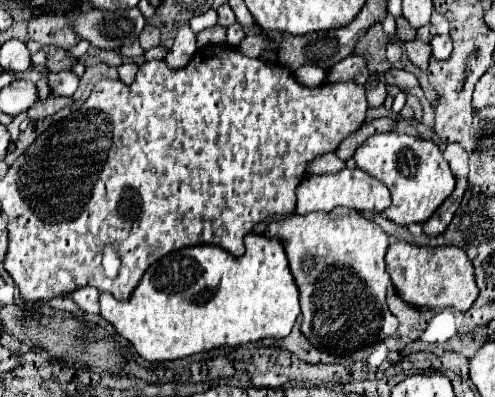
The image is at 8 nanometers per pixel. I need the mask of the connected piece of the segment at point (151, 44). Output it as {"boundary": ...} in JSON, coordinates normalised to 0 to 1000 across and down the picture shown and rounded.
{"boundary":[[[297,60],[297,65],[289,71],[281,101],[285,101],[289,126],[301,126],[301,121],[313,121],[313,116],[325,111],[325,101],[321,101],[321,76],[317,76],[309,60]]]}

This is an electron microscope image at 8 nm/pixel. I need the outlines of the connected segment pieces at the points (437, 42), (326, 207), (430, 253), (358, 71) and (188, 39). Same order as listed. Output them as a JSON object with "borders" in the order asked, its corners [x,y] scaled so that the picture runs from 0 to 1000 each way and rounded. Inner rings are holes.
{"borders":[[[[875,91],[871,96],[871,141],[879,146],[879,151],[887,151],[887,156],[895,156],[895,151],[903,151],[907,141],[911,141],[911,96],[907,91]]],[[[693,423],[689,433],[677,438],[657,438],[657,443],[620,443],[608,453],[600,469],[600,539],[624,539],[624,534],[669,534],[681,519],[701,519],[717,524],[725,534],[774,534],[790,514],[790,494],[778,463],[770,463],[762,448],[729,433],[725,423]]],[[[798,610],[782,630],[778,665],[794,720],[802,725],[802,741],[822,766],[842,766],[842,776],[919,776],[939,786],[968,746],[956,665],[923,620],[859,625],[822,610]]],[[[701,141],[697,151],[681,156],[657,186],[657,207],[661,212],[685,212],[685,207],[713,202],[721,217],[737,217],[741,196],[745,196],[745,176],[737,166],[737,151],[725,146],[725,141]]],[[[370,65],[362,81],[358,81],[358,96],[345,116],[345,126],[337,131],[337,166],[345,166],[349,176],[362,176],[370,171],[386,146],[390,136],[398,131],[398,106],[394,106],[394,81],[382,71],[382,65]]]]}

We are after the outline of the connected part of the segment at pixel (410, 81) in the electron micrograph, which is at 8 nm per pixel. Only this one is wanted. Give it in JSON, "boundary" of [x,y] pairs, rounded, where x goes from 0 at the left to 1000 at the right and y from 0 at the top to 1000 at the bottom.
{"boundary":[[[790,171],[790,176],[778,186],[778,196],[782,196],[786,212],[802,217],[802,222],[814,227],[814,232],[826,232],[826,227],[834,227],[834,222],[846,217],[846,207],[842,207],[842,196],[838,196],[834,186],[826,186],[826,181],[818,181],[818,176],[802,176],[802,171]]]}

